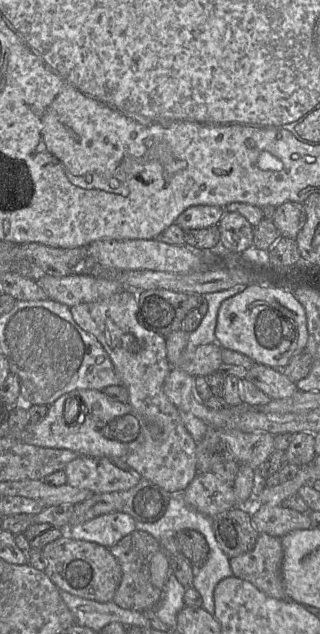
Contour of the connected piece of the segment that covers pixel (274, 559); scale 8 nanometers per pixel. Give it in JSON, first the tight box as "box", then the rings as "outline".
{"box":[230,534,287,600],"outline":[[[259,534],[252,550],[230,559],[235,577],[249,581],[266,595],[287,600],[283,575],[283,546],[281,538]]]}

